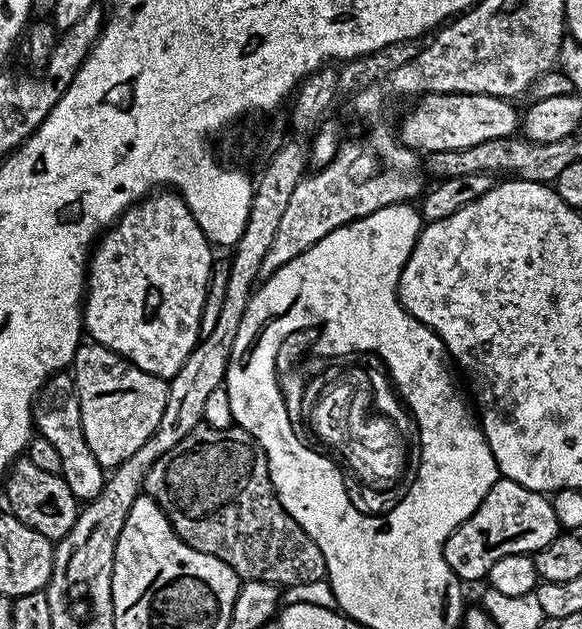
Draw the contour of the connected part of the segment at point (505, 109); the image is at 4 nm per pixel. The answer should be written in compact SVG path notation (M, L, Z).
M430 92L418 99L417 104L409 112L409 117L399 124L399 139L408 148L416 150L421 154L437 151L455 151L459 148L478 146L481 142L492 139L503 139L512 137L519 128L519 112L512 108L508 99L500 96L488 96L487 94L463 94L462 92L448 92L438 94Z

